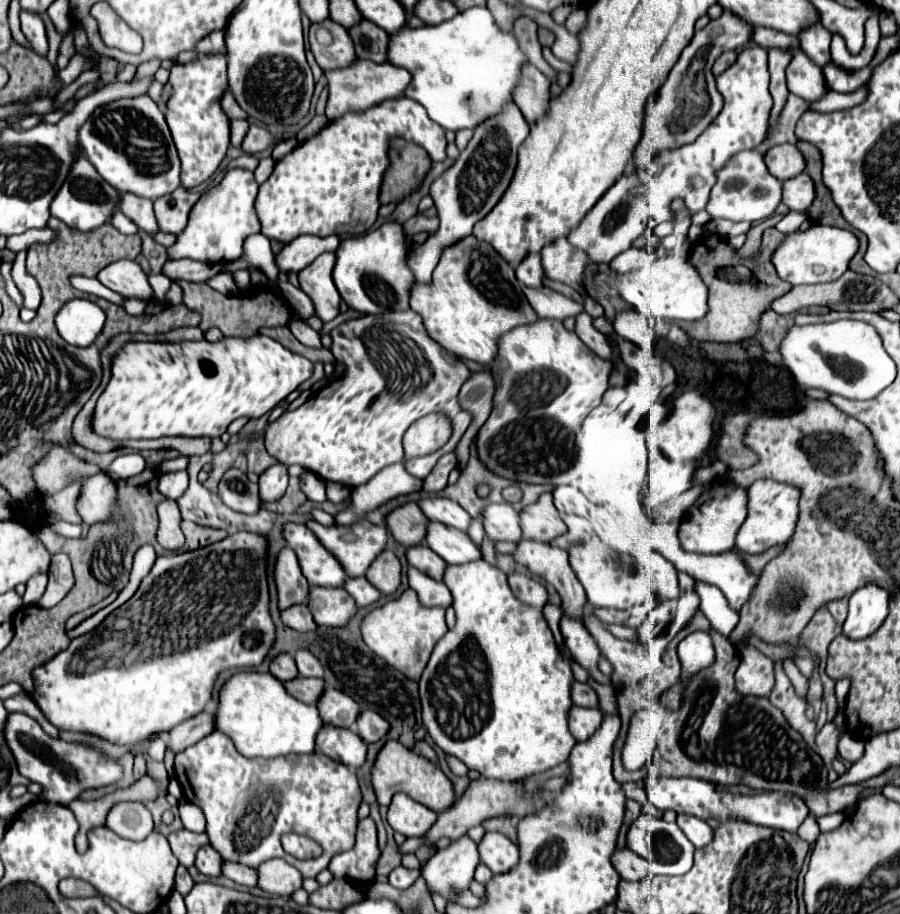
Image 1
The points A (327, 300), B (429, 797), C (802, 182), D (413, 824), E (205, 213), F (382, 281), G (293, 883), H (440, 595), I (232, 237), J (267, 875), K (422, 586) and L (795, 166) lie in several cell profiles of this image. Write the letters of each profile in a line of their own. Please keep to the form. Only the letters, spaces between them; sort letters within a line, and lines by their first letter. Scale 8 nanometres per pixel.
A
B
C
D
E I
F
G J
H K
L

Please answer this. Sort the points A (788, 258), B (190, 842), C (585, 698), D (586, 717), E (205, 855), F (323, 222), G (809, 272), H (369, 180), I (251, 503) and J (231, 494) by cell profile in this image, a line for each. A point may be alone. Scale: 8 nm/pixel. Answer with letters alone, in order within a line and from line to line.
A G
B
C
D
E
F H
I J

